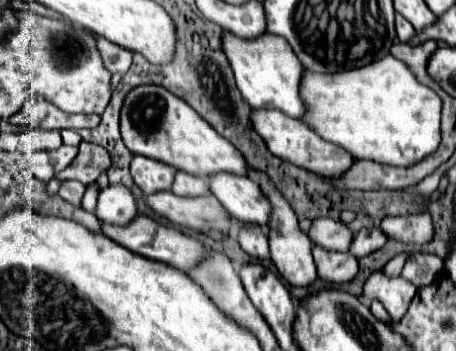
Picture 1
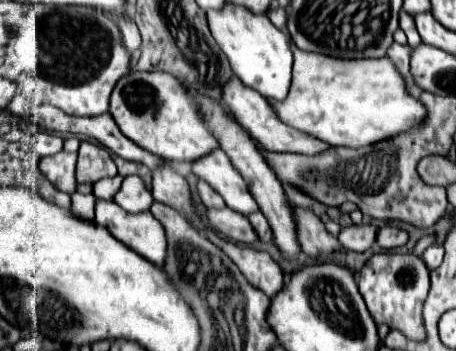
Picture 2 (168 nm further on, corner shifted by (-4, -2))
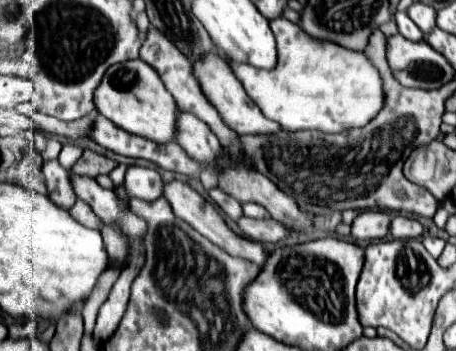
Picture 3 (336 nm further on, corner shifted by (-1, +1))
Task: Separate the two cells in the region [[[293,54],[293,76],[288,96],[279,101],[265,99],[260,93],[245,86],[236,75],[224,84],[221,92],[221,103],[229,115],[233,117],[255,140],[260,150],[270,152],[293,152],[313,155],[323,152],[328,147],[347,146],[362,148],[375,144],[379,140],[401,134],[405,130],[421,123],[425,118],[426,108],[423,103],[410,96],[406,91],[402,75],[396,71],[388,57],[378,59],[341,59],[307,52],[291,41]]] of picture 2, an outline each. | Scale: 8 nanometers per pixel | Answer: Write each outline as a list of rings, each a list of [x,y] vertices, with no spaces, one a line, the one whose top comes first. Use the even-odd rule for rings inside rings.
[[[291,41],[293,54],[293,76],[288,96],[279,101],[267,98],[276,116],[284,124],[305,132],[325,142],[329,147],[347,146],[348,148],[362,148],[375,144],[379,140],[401,134],[405,130],[421,123],[425,118],[426,108],[423,103],[410,96],[406,91],[402,75],[396,71],[388,57],[378,59],[341,59],[307,52]]]
[[[236,75],[229,78],[226,84],[224,84],[223,91],[221,92],[221,103],[223,103],[223,107],[229,111],[229,115],[233,117],[233,120],[236,120],[241,128],[244,128],[252,139],[255,140],[260,150],[313,155],[323,152],[329,147],[328,144],[318,140],[318,138],[284,124],[284,122],[276,116],[276,112],[274,112],[272,106],[268,104],[265,96],[261,96],[256,90],[245,86]]]

